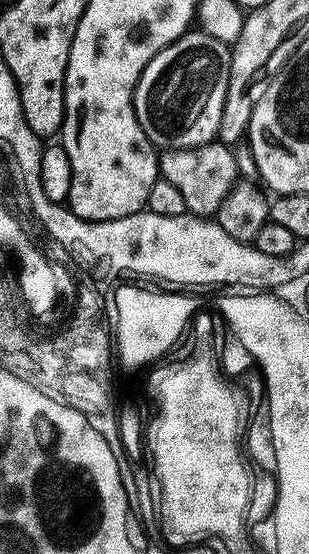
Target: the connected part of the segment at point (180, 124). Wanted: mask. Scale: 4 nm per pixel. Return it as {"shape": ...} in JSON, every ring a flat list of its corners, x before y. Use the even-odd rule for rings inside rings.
{"shape":[[191,29,174,43,169,43,165,49,158,51,152,61,148,61,134,90,134,112,140,121,140,129,152,136,155,144,163,143,166,147,182,147,181,149,202,149,215,142,226,96,230,53,231,48,216,41,216,37,205,35,201,29]]}

